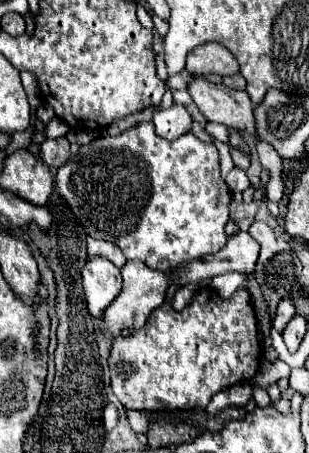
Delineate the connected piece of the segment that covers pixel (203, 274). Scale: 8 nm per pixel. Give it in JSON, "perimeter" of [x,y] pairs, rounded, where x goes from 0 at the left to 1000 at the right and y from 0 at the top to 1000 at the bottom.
{"perimeter":[[[770,512],[764,521],[738,525],[731,543],[706,561],[654,570],[654,578],[628,578],[628,587],[615,587],[615,605],[602,605],[602,623],[589,627],[634,627],[731,600],[777,600],[809,609],[822,605],[835,552],[835,534],[803,512]]]}

